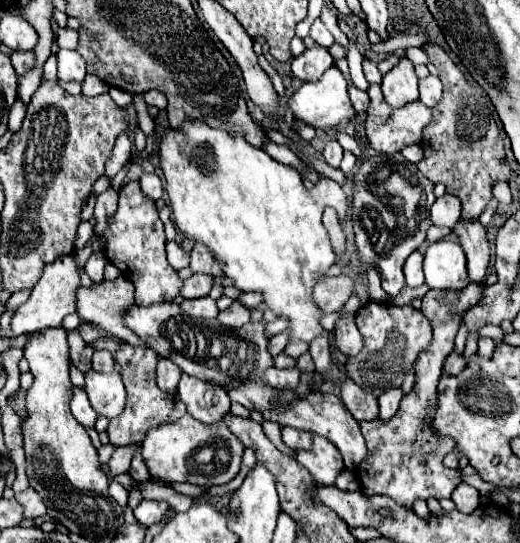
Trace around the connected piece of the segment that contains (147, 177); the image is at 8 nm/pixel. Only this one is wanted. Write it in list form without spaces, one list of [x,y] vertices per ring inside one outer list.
[[[142,172],[140,176],[140,186],[142,192],[152,198],[152,200],[160,200],[164,196],[164,188],[162,188],[162,180],[156,172]]]

